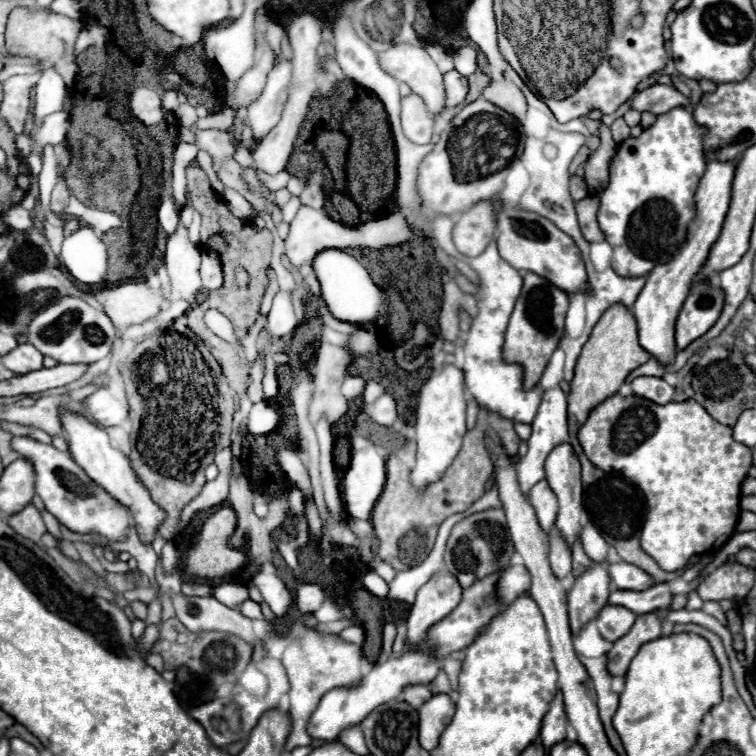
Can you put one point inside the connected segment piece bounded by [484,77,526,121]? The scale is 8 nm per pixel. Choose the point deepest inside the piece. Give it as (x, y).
(504, 93)

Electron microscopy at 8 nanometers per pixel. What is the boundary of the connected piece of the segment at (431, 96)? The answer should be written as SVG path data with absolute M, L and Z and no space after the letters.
M394 45L392 49L378 53L378 59L384 71L404 81L426 101L430 113L440 115L444 111L446 95L442 73L426 49L414 45Z

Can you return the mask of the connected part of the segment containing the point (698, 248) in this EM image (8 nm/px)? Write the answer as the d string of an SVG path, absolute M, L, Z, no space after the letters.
M736 161L732 163L708 163L704 177L700 179L700 185L696 189L694 201L696 201L696 217L688 225L686 239L678 247L678 251L672 255L668 263L656 265L648 277L646 285L640 291L632 313L636 313L638 321L638 331L640 331L640 345L654 357L658 357L662 363L672 363L672 355L676 355L676 343L674 343L674 325L676 317L680 313L680 307L690 291L692 281L704 267L708 253L714 245L714 241L720 235L724 217L728 213L728 203L730 203L730 189L732 189L732 179L734 179L734 169Z

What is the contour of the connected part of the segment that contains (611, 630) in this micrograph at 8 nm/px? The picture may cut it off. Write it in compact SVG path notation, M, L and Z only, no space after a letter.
M606 605L596 617L598 631L606 641L616 641L622 635L626 635L634 621L636 621L636 615L630 609L618 607L618 605Z

